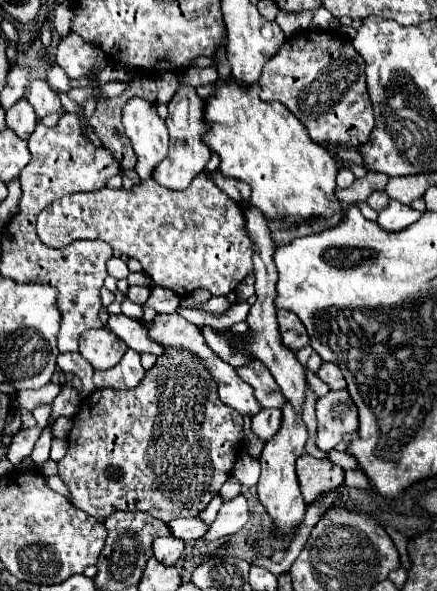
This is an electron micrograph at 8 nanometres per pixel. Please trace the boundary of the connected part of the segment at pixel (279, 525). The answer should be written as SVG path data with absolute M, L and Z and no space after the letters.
M288 403L284 405L282 415L284 415L284 421L282 421L280 433L276 433L276 437L266 441L266 445L262 449L262 457L260 457L262 473L260 473L260 481L256 485L260 503L264 505L268 515L274 519L274 535L272 535L274 539L280 539L280 537L288 539L292 535L294 527L298 527L302 523L304 511L306 511L294 465L296 465L296 459L304 453L308 431L306 431L306 423L302 421L302 417L292 413L292 407Z

